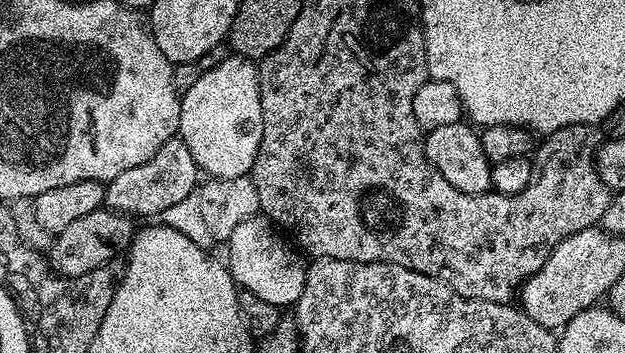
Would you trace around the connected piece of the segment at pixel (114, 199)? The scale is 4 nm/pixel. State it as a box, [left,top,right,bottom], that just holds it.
[103,137,201,217]

